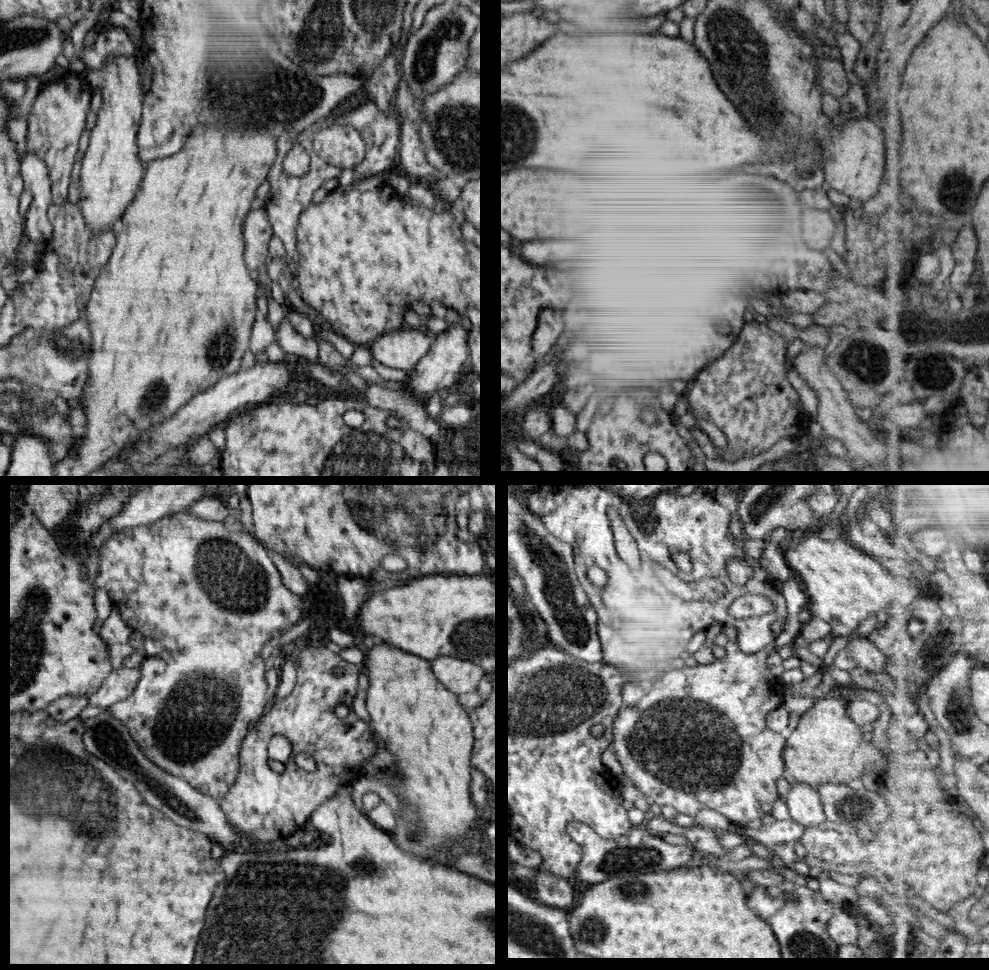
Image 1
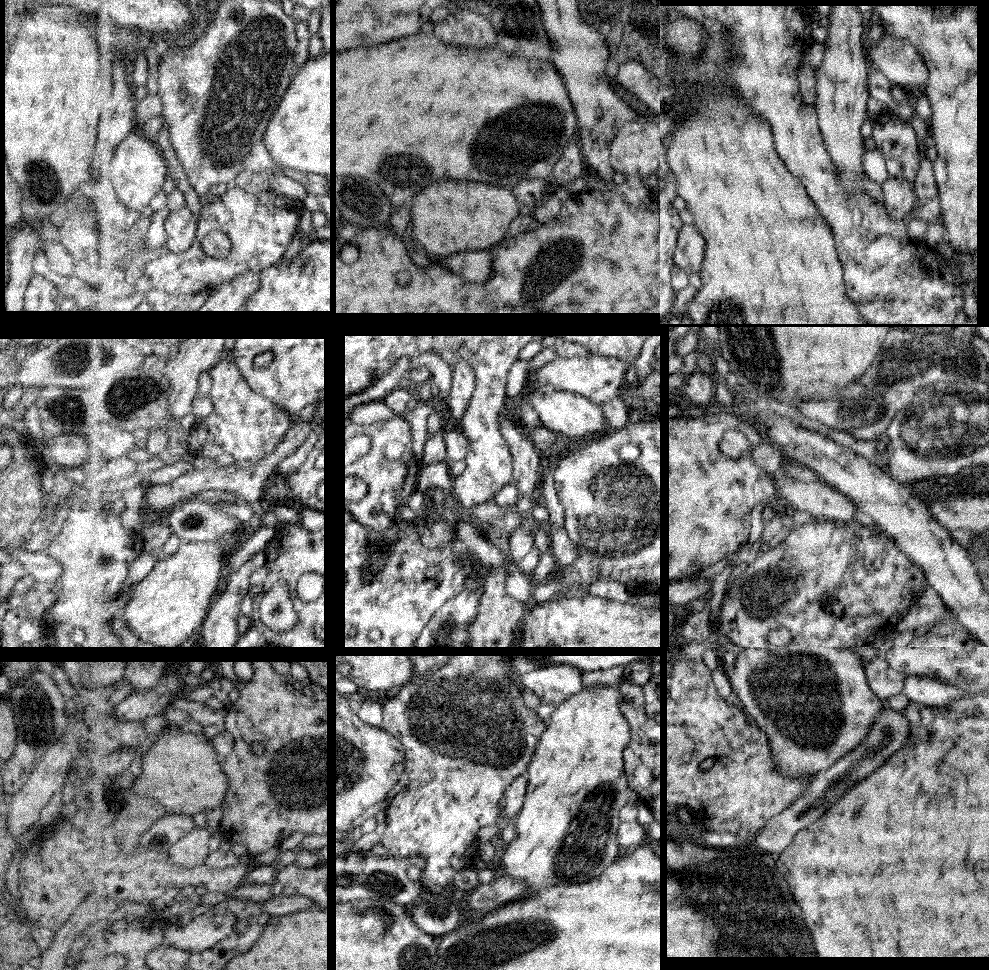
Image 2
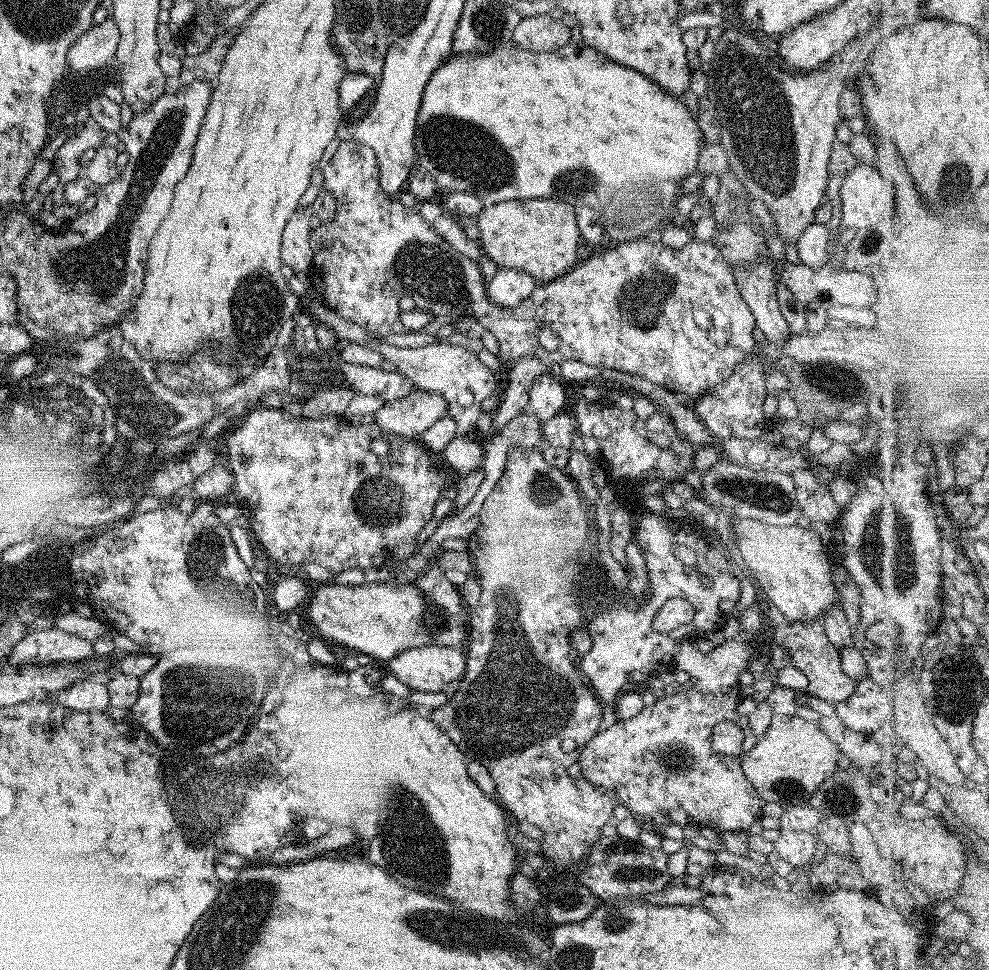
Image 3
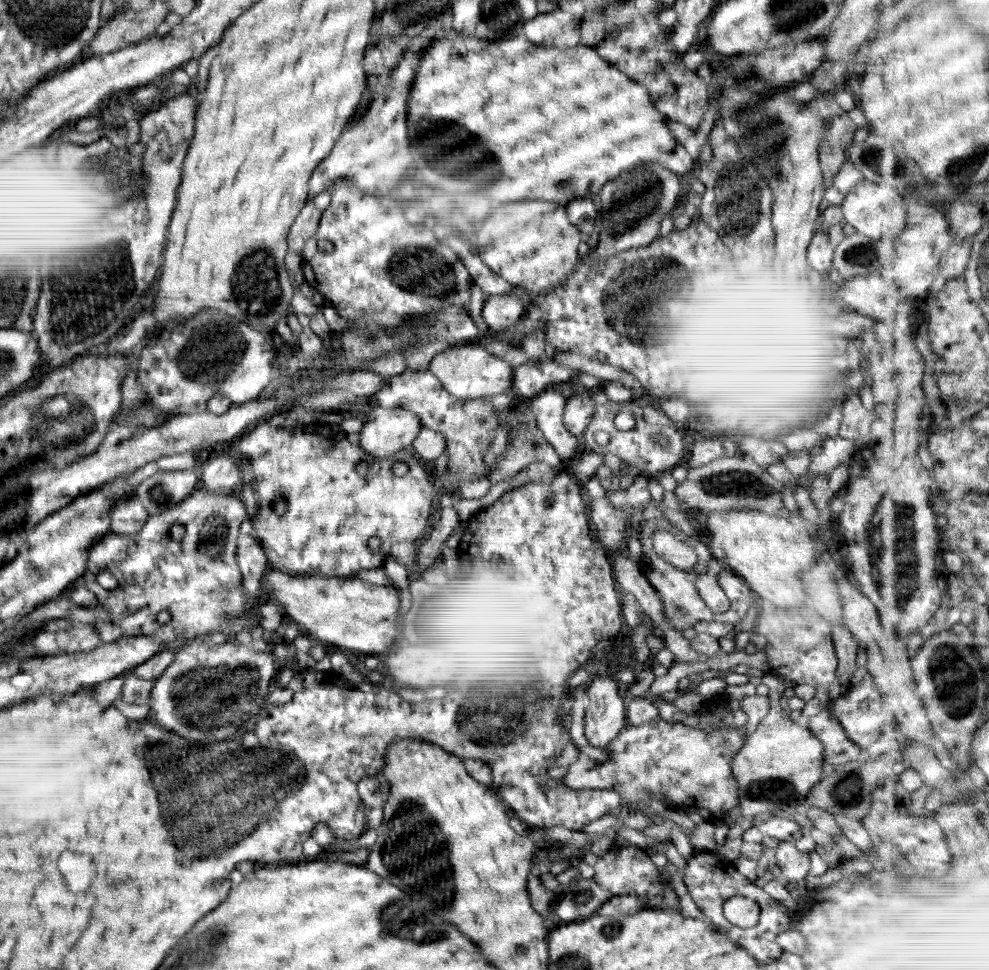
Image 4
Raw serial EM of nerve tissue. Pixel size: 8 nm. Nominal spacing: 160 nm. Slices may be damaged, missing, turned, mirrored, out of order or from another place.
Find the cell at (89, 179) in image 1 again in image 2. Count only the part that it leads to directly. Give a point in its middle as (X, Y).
(841, 88)

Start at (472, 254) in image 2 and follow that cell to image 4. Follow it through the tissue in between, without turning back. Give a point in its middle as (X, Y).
(502, 313)

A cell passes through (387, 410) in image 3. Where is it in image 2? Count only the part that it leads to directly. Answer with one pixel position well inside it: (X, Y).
(569, 415)

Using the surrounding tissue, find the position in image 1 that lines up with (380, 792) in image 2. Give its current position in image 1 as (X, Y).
(627, 771)

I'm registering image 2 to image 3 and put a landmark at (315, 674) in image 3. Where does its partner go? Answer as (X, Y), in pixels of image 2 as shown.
(681, 661)

